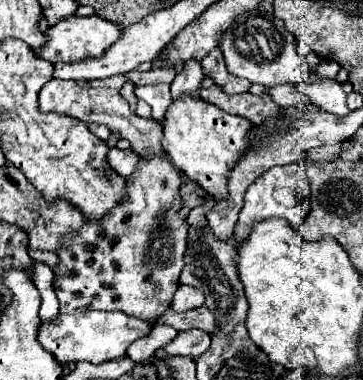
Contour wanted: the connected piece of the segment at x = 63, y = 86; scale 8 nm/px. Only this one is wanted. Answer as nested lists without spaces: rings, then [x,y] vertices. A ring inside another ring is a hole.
[[[114,75],[110,79],[98,79],[98,81],[64,81],[64,79],[50,79],[42,91],[40,91],[40,111],[42,113],[60,113],[60,115],[68,115],[68,117],[76,117],[84,123],[102,123],[106,127],[110,127],[112,133],[124,137],[130,141],[132,149],[140,155],[140,157],[166,157],[166,161],[170,161],[170,157],[166,155],[166,151],[162,149],[162,127],[156,121],[148,121],[138,117],[136,113],[130,111],[128,101],[124,101],[120,97],[120,87],[124,85],[124,77],[122,75]]]

